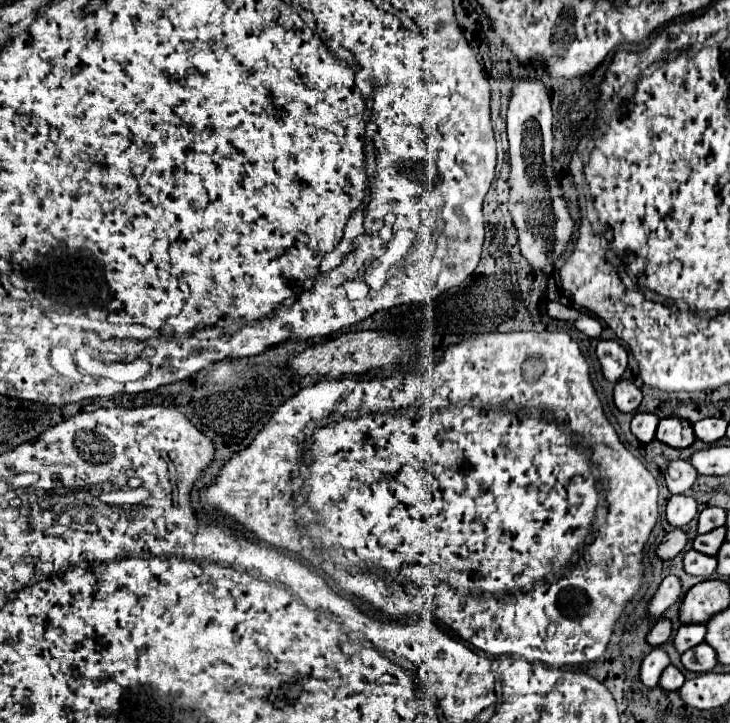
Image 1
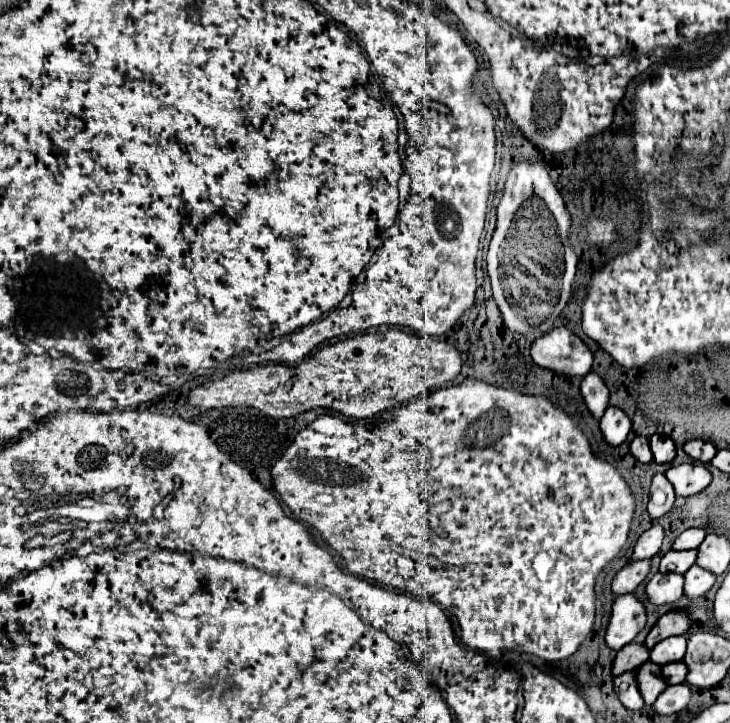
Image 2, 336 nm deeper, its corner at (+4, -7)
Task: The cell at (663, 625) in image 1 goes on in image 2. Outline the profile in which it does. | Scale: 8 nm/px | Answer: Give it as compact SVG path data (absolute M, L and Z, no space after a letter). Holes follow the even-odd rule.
M629 643L617 653L617 657L613 661L613 675L621 675L625 671L639 669L647 659L649 659L649 649L645 645Z

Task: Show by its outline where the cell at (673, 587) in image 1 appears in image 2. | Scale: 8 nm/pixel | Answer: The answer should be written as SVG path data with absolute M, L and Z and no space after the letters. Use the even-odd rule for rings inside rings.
M633 593L619 595L613 603L613 613L607 627L605 643L611 649L619 651L639 635L639 631L645 627L645 621L647 621L647 611L641 599Z

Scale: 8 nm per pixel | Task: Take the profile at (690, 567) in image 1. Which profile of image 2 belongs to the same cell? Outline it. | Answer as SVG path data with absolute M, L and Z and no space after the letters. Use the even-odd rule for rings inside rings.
M657 573L649 583L647 583L647 595L651 603L663 605L663 603L673 603L683 595L683 575L675 573Z

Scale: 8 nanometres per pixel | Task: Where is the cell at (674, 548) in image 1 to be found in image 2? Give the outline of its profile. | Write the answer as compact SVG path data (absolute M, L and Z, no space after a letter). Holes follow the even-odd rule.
M641 559L641 561L633 561L629 565L625 565L613 579L613 593L617 595L625 595L625 593L633 593L635 587L647 577L651 569L651 561L649 559Z

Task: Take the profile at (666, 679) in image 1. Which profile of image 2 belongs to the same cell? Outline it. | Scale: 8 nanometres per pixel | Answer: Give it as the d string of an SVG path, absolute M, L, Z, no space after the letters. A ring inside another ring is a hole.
M645 661L637 669L637 683L639 683L639 691L641 691L647 705L653 705L653 701L667 687L667 681L661 677L661 667L651 661Z

